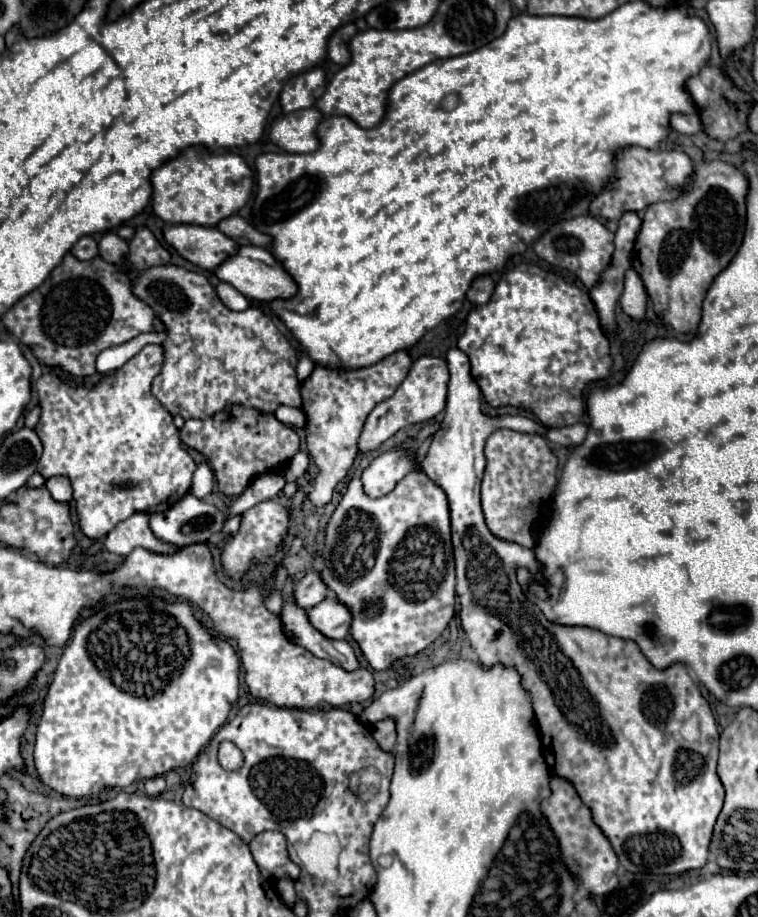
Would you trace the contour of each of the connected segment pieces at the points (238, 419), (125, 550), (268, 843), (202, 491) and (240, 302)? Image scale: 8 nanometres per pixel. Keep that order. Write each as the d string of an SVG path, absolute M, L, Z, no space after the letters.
M229 406L205 420L187 420L181 430L181 442L199 454L209 462L209 466L215 472L217 486L225 496L239 496L245 492L249 482L257 478L259 474L283 474L289 460L299 450L299 436L291 426L281 424L273 414L261 414L255 408L241 408L241 406Z
M137 512L131 518L119 522L107 534L105 542L97 546L99 550L107 548L113 554L129 554L137 546L157 554L173 554L179 550L179 546L169 546L169 542L161 542L159 538L153 538L153 532L149 530L149 516L145 512Z
M261 832L251 840L249 848L265 878L299 878L299 866L289 860L287 842L281 832Z
M201 462L193 474L193 486L191 486L191 494L197 498L207 498L213 490L213 472L207 466L207 462Z
M221 282L221 284L217 286L217 294L219 294L221 302L223 302L229 310L241 312L241 310L247 310L247 308L251 306L251 302L249 302L239 290L235 290L235 288L233 288L231 284L227 284L227 282Z

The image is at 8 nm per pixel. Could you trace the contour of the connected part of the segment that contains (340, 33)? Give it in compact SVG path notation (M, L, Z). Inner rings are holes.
M349 24L349 26L337 28L337 30L333 32L333 36L329 38L327 54L329 54L329 58L331 58L335 64L345 66L345 64L349 62L349 48L347 48L347 44L349 44L349 40L351 40L351 36L353 36L355 32L357 32L357 28L355 28L353 24Z

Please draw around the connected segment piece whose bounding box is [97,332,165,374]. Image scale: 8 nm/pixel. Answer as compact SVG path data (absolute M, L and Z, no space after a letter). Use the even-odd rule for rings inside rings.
M149 332L149 334L139 334L137 338L121 344L121 346L113 346L103 350L97 356L97 372L113 372L117 368L121 368L129 358L133 358L145 344L159 344L165 340L165 332Z

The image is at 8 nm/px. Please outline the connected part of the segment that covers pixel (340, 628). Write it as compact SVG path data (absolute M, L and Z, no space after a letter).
M325 598L321 604L307 610L309 622L327 638L343 640L351 626L351 612L335 598Z

